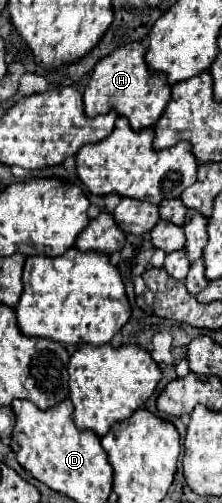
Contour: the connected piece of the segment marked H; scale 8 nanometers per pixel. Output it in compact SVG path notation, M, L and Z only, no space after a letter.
M126 43L108 57L104 57L92 71L92 77L84 91L84 113L86 117L104 115L116 111L120 117L130 121L134 131L154 127L156 119L162 117L166 103L170 101L170 85L162 75L154 75L144 61L146 49L142 43Z

